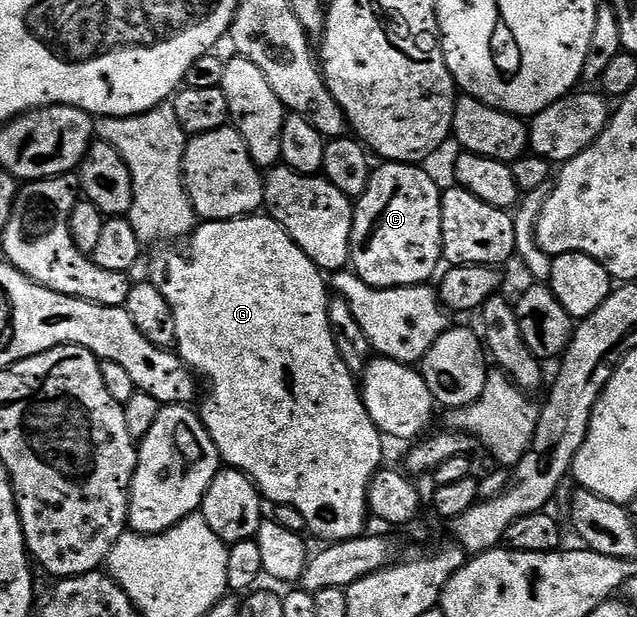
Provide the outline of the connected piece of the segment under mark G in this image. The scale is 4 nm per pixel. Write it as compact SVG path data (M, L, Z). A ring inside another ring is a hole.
M264 213L245 215L243 219L201 222L196 230L187 236L183 245L164 245L156 250L160 249L161 251L154 252L152 259L150 258L150 281L158 289L158 293L162 293L166 301L170 301L176 330L175 350L203 382L204 379L208 382L208 392L204 395L204 404L198 407L198 414L210 433L221 460L231 470L241 471L243 475L248 476L267 502L269 499L272 505L285 503L298 509L298 513L306 517L308 531L321 535L324 541L357 539L365 534L364 522L370 519L368 486L374 473L381 470L385 440L374 421L370 421L370 413L366 413L357 376L353 375L350 369L346 369L342 357L338 357L338 345L334 345L328 316L330 287L326 282L325 272L316 267L314 261L310 261L310 257L302 253L302 249L298 249L298 245L288 236L286 229L282 229L282 225L278 225Z

